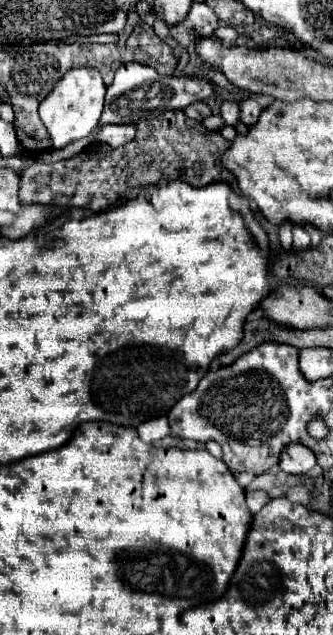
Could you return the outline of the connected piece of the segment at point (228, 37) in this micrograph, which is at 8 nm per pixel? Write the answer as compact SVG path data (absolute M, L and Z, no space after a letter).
M221 25L221 27L215 31L215 37L221 39L225 45L229 45L229 43L235 43L237 31L235 31L233 27L229 27L229 25Z

